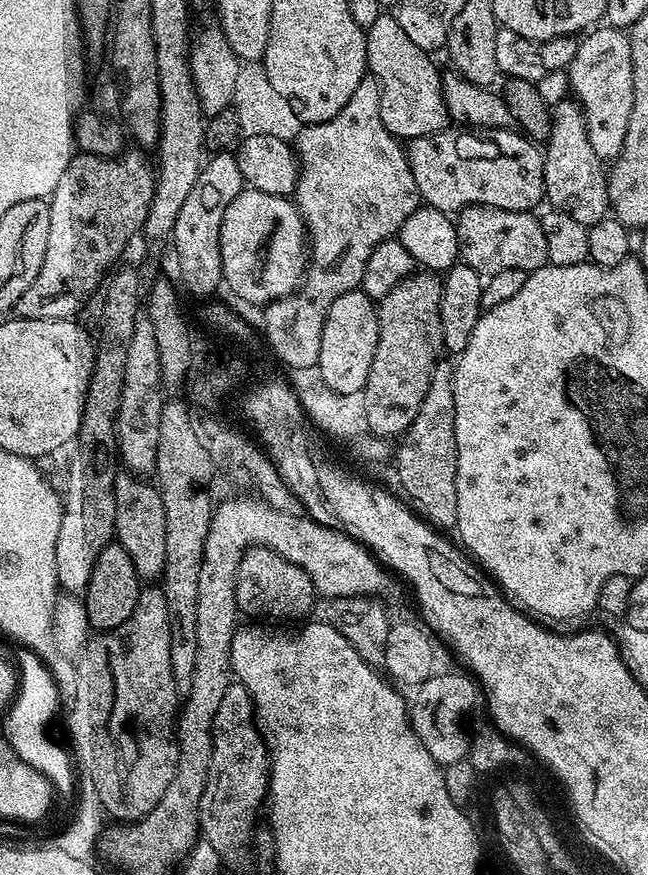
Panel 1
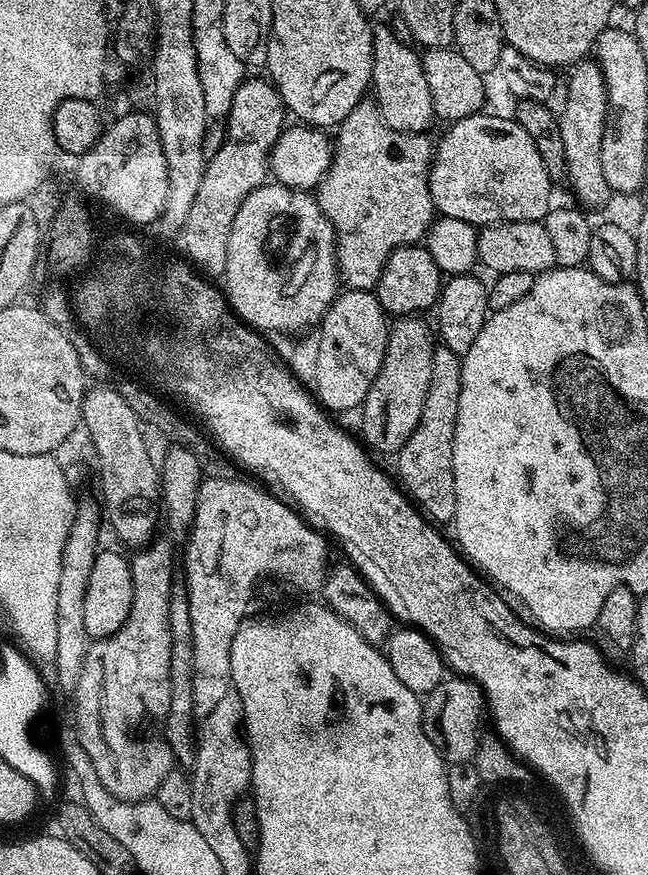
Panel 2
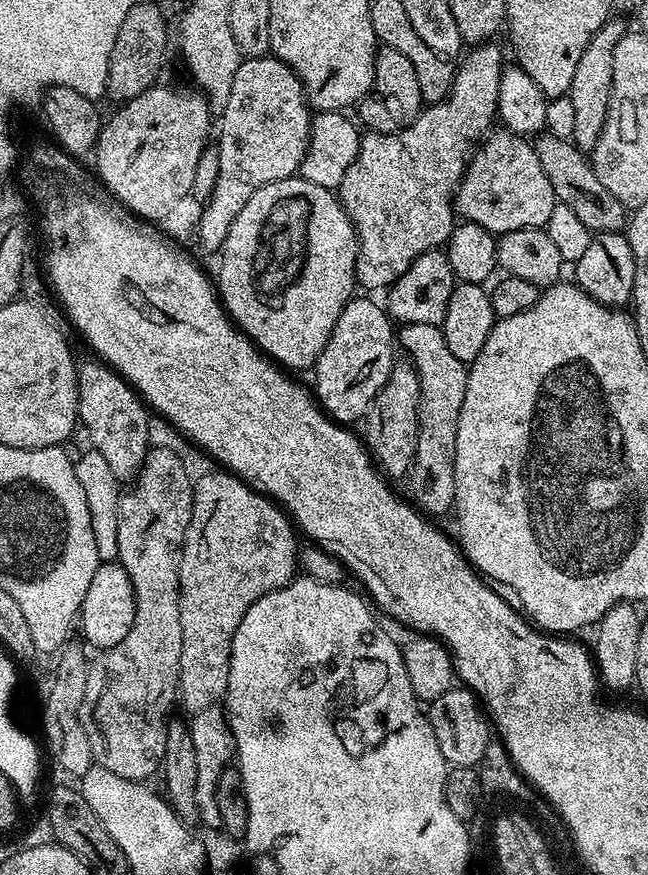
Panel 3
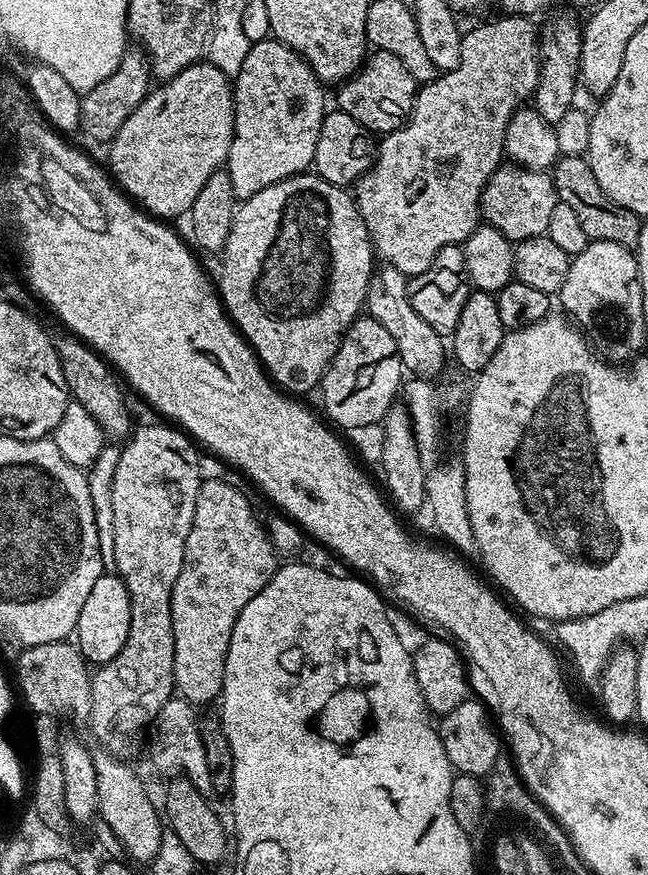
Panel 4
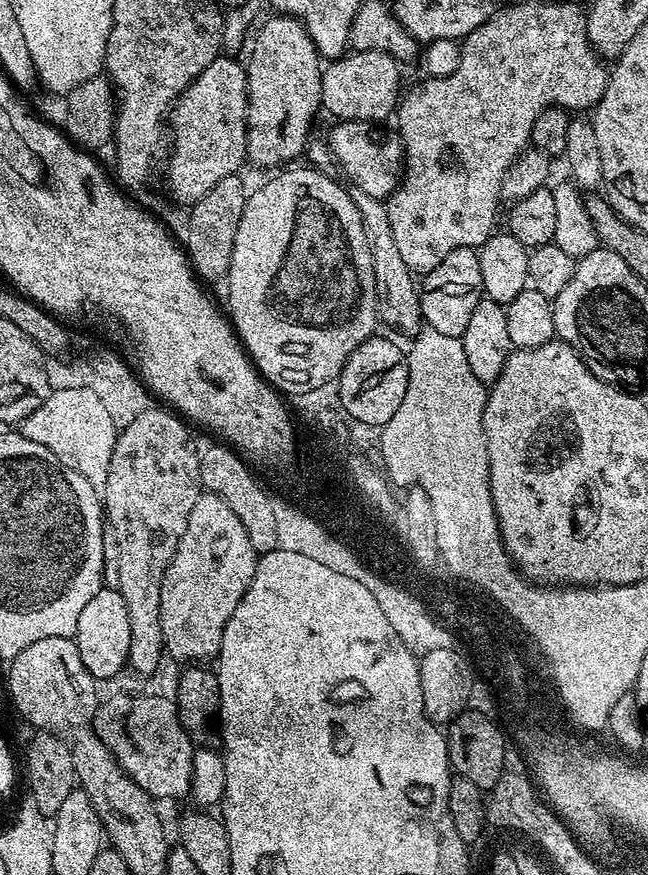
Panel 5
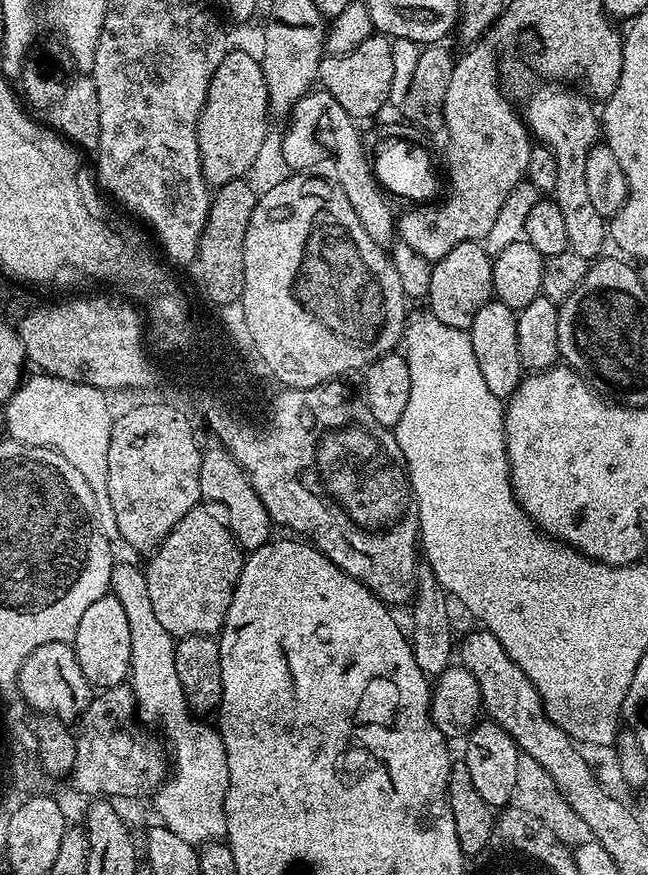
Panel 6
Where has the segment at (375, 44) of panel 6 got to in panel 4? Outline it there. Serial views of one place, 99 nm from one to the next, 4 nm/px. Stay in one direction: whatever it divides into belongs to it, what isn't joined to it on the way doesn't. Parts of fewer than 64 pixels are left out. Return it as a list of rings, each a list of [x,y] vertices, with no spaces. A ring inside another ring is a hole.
[[[372,50],[367,53],[359,70],[343,81],[335,92],[335,107],[339,111],[350,114],[354,122],[358,122],[373,134],[387,134],[393,132],[395,128],[401,128],[405,120],[412,115],[418,85],[410,70],[406,70],[406,66],[402,66],[402,61],[394,58],[394,54]]]

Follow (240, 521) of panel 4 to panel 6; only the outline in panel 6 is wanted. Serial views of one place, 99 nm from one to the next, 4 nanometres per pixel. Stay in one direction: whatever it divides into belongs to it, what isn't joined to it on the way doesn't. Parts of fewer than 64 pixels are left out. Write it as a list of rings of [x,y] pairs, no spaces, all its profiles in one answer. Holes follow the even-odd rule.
[[[198,506],[186,514],[166,534],[166,538],[156,547],[155,552],[147,557],[148,568],[143,569],[146,578],[146,590],[150,590],[150,606],[154,606],[154,614],[158,623],[174,638],[182,636],[216,636],[224,627],[224,619],[230,610],[230,602],[234,598],[236,583],[244,569],[245,553],[232,536],[227,523],[219,515],[211,516],[209,509]]]

